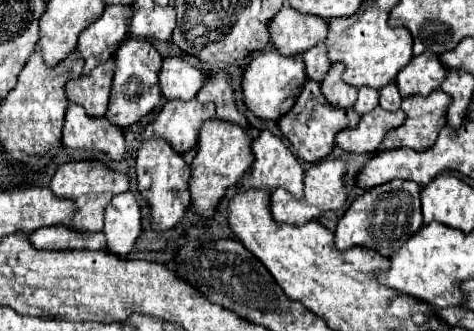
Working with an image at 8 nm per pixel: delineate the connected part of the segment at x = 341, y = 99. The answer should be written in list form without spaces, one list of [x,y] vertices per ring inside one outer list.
[[[334,63],[330,67],[326,79],[322,81],[322,93],[328,99],[328,103],[332,103],[334,107],[348,109],[348,107],[354,107],[358,89],[346,85],[342,81],[342,73],[344,73],[344,65],[342,63]]]

